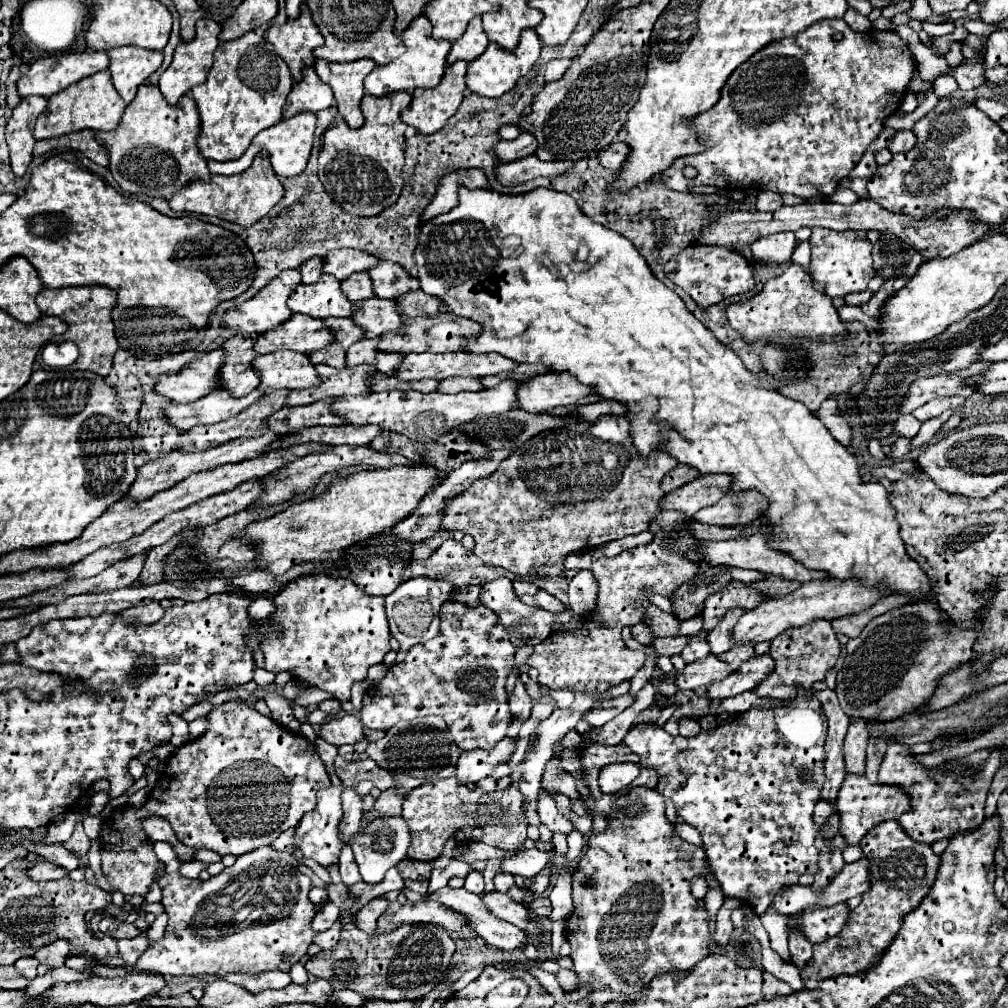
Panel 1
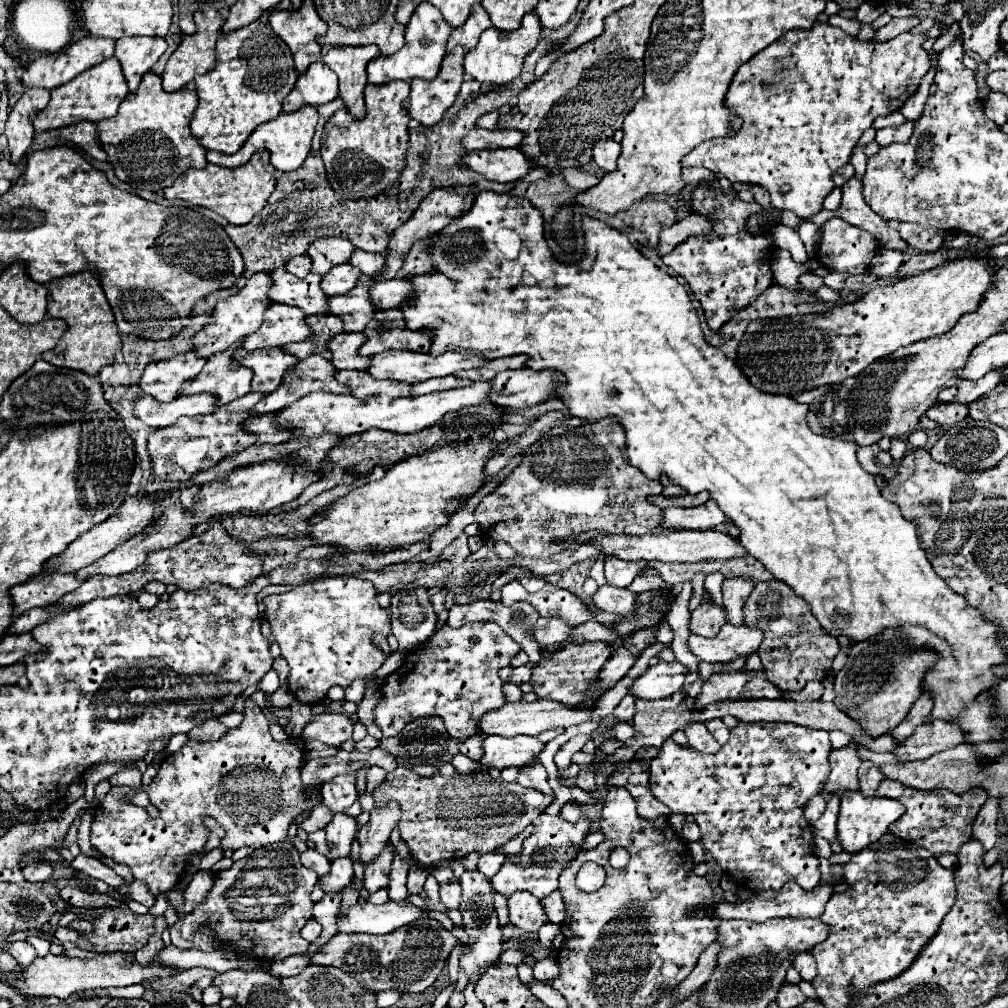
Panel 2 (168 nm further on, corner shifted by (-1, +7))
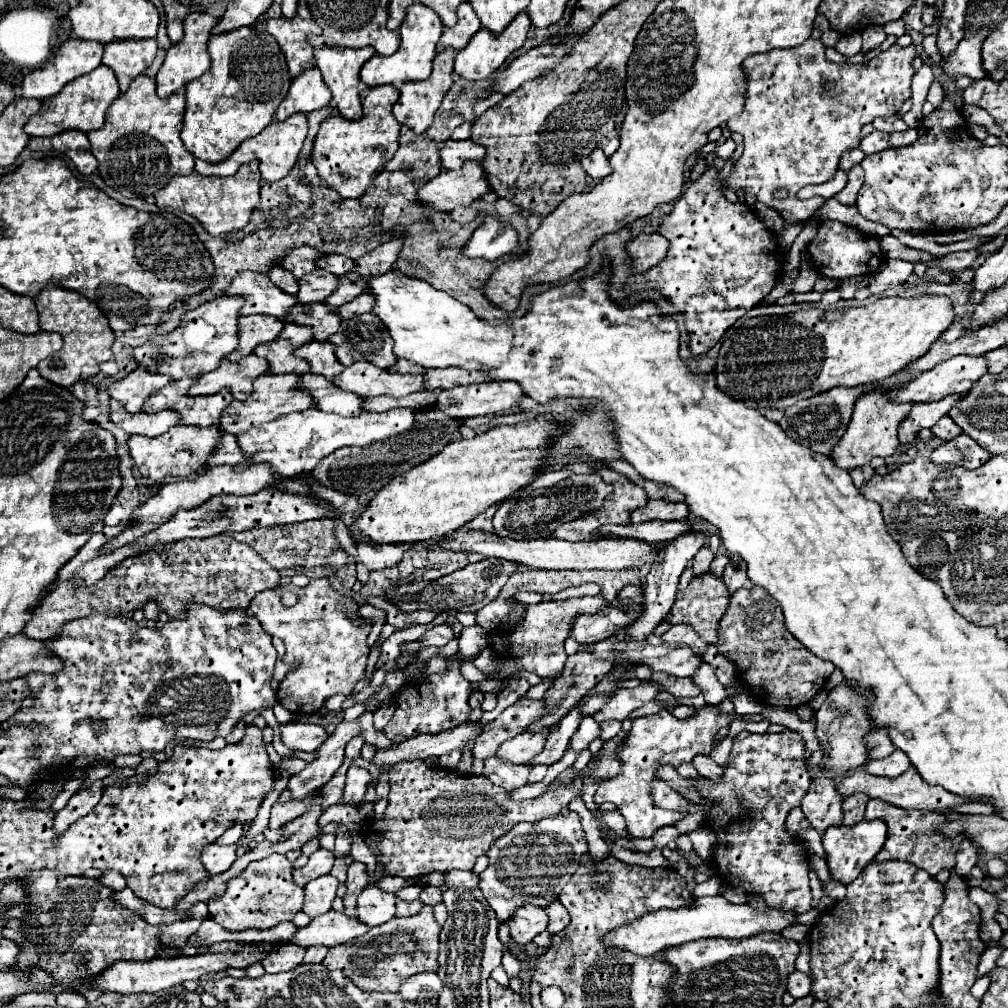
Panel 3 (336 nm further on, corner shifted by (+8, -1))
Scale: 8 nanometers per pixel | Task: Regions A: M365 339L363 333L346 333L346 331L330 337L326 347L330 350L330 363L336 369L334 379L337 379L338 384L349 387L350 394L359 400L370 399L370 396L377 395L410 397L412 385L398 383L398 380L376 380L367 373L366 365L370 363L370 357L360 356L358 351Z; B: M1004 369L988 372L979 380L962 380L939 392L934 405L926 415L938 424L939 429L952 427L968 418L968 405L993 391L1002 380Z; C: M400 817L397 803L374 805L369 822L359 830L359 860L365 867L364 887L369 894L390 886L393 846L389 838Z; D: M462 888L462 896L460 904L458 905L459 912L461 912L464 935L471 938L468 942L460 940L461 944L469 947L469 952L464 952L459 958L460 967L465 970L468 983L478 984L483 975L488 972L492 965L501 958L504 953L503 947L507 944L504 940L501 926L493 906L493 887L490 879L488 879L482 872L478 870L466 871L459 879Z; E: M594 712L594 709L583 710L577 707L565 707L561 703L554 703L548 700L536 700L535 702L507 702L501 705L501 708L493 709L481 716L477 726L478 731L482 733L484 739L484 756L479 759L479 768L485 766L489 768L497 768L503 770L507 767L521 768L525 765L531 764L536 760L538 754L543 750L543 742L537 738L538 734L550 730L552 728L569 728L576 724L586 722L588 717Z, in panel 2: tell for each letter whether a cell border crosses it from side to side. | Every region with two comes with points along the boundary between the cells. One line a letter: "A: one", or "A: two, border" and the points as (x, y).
A: two, border (336, 370), (346, 368), (365, 370)
B: two, border (934, 404), (956, 402), (967, 405)
C: two, border (389, 843), (384, 847), (379, 856), (365, 867)
D: one
E: two, border (483, 736), (485, 734), (503, 736), (526, 734), (536, 737)

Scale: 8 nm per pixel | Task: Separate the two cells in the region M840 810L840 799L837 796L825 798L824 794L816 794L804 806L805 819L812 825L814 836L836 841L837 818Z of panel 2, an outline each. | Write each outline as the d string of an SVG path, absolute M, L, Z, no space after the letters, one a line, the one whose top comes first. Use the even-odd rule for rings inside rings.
M816 794L810 798L804 806L805 819L809 821L810 825L814 824L826 809L826 801L824 794Z
M837 796L825 798L826 809L822 816L812 824L814 836L825 838L827 841L836 841L837 818L840 810L840 799Z

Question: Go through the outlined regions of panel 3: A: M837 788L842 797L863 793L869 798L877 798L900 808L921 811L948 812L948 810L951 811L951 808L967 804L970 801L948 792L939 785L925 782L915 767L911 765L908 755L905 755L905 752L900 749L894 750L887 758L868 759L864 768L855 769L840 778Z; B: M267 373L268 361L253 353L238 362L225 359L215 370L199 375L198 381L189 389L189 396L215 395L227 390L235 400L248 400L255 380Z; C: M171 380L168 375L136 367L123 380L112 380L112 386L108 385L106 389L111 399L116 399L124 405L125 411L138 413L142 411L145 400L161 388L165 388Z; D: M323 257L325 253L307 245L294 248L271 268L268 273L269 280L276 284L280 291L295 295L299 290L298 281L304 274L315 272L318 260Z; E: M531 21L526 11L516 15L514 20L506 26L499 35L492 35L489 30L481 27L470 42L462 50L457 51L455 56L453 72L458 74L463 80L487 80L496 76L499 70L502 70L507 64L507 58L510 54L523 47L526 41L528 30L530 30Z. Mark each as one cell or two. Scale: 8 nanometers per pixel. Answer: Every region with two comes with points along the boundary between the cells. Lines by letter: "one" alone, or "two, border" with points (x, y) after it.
A: two, border (911, 765), (895, 777), (873, 775), (863, 768)
B: one
C: one
D: two, border (277, 263), (285, 267), (299, 280)
E: one

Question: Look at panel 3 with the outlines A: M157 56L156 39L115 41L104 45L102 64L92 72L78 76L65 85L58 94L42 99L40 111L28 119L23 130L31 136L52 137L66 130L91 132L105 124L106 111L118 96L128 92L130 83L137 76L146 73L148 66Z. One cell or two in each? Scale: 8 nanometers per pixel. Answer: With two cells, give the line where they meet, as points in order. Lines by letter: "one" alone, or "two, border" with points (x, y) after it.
A: two, border (102, 64), (104, 63), (111, 70), (121, 92)

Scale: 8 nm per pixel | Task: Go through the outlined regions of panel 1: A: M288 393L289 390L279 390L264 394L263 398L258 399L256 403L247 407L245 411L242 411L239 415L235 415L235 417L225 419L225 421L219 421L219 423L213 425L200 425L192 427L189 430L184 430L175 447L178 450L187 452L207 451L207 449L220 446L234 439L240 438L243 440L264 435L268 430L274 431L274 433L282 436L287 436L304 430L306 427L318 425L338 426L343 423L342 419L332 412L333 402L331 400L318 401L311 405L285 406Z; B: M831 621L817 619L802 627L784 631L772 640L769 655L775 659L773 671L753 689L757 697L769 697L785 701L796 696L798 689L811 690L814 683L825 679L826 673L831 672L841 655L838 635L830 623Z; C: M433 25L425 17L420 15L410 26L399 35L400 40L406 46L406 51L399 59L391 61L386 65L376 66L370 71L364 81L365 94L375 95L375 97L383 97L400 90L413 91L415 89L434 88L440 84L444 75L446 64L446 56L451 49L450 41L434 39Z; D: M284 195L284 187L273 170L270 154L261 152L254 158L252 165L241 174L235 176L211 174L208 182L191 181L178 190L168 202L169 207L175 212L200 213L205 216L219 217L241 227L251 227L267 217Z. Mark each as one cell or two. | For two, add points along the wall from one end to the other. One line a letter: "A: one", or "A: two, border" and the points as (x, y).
A: two, border (284, 406), (281, 406), (266, 419), (269, 429)
B: one
C: one
D: one

